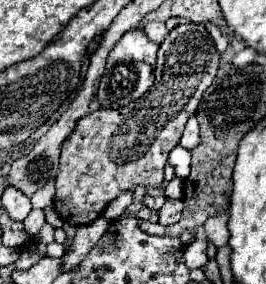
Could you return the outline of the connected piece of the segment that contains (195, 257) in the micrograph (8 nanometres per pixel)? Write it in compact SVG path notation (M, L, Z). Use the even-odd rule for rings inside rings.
M204 225L196 229L196 240L184 248L184 262L194 266L194 268L200 268L206 264L206 248L208 244L206 242L206 235Z

